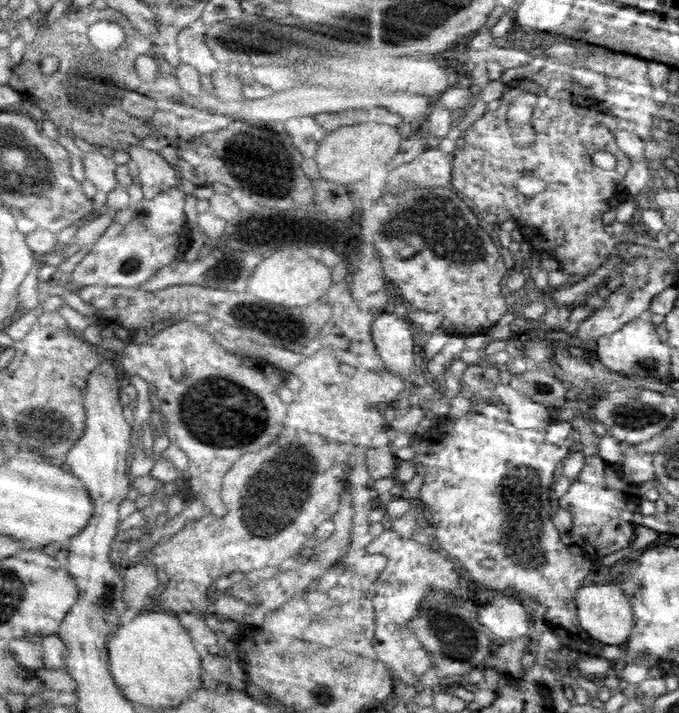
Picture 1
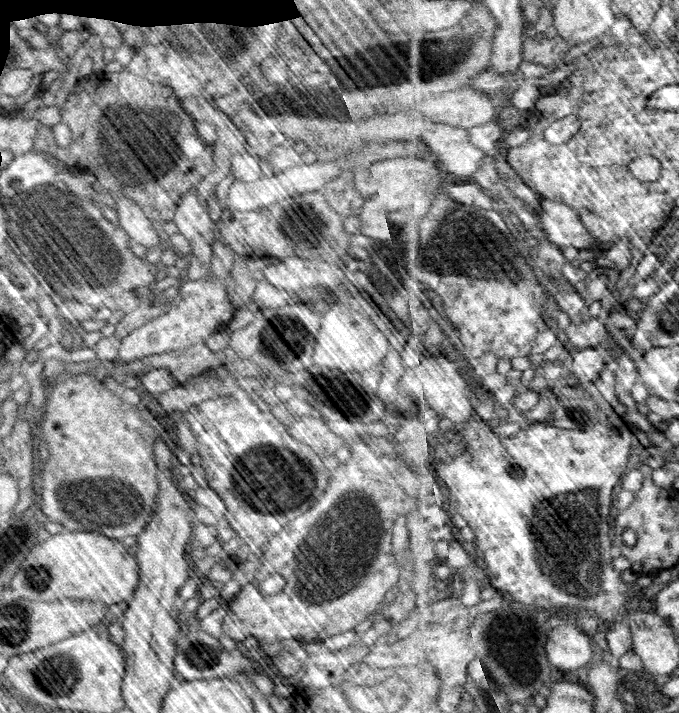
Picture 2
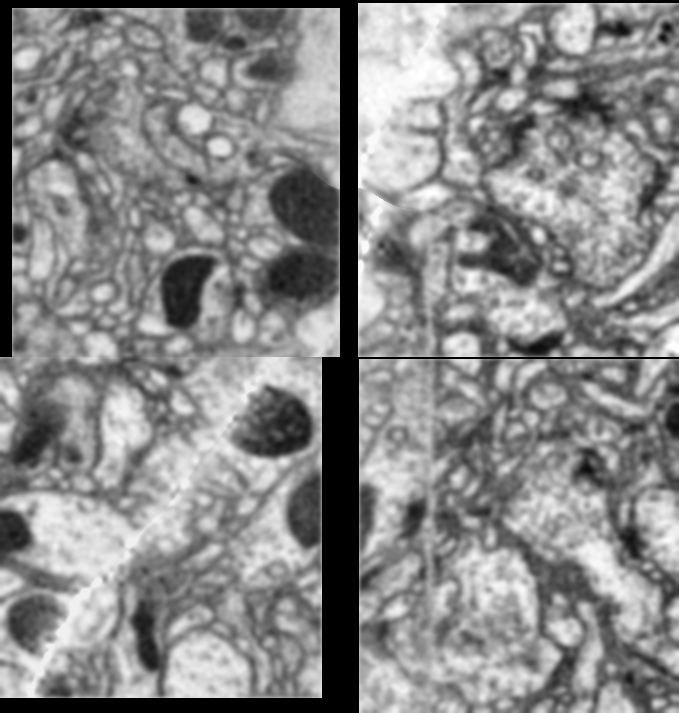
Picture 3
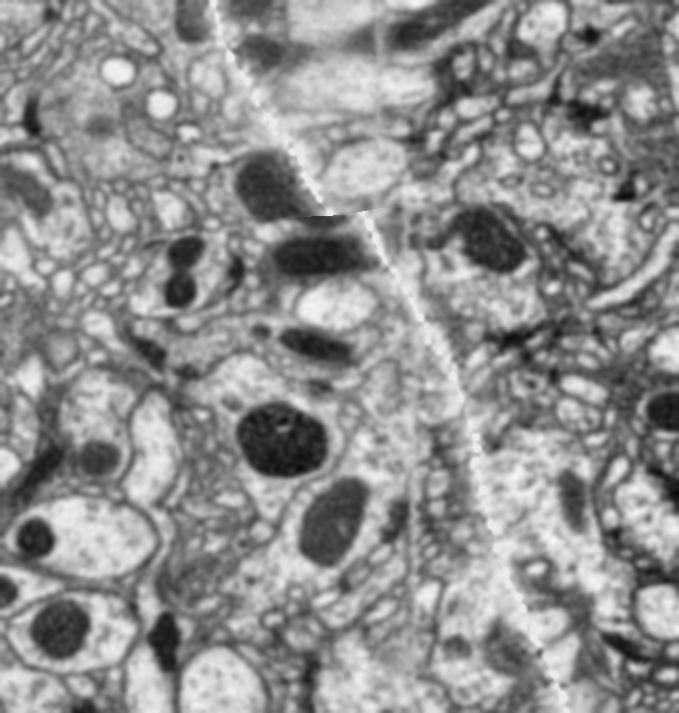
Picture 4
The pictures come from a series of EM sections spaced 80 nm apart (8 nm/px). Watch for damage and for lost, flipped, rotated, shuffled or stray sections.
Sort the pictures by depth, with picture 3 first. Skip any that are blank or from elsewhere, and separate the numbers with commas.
3, 4, 1, 2

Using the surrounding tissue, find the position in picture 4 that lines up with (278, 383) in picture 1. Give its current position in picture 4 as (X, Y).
(330, 409)

